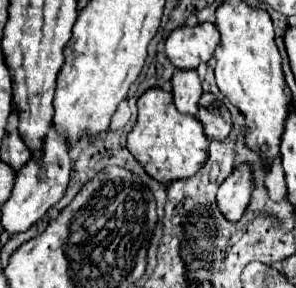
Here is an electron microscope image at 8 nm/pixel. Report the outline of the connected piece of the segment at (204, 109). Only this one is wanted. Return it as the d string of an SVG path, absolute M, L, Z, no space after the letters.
M205 92L199 100L199 112L195 114L205 128L205 136L211 140L225 140L231 134L233 120L227 106L211 92Z

